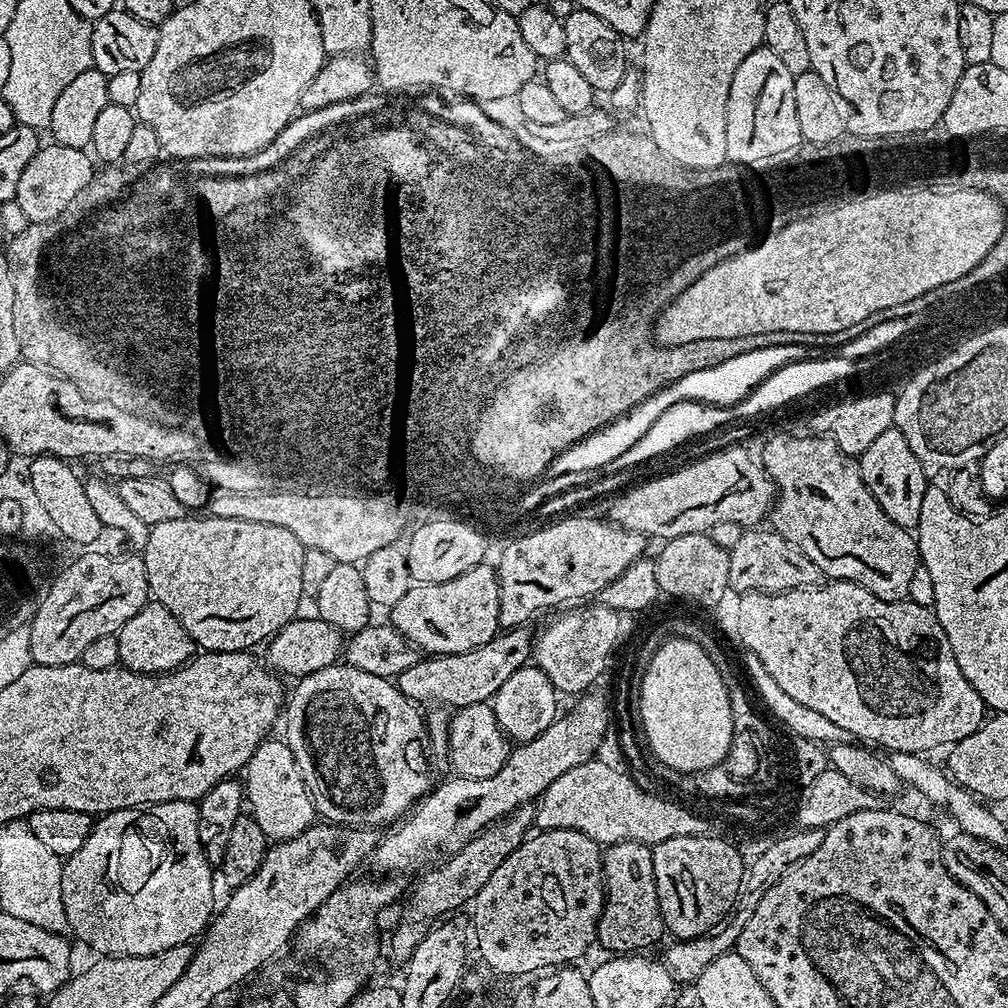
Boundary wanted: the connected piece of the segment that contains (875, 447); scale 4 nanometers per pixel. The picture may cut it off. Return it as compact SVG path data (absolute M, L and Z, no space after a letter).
M895 426L887 428L866 450L858 457L862 482L874 494L874 502L882 506L886 518L890 522L898 522L898 526L912 530L918 522L918 514L922 512L922 498L930 487L930 480L927 480L924 463L910 450L910 442L899 432Z

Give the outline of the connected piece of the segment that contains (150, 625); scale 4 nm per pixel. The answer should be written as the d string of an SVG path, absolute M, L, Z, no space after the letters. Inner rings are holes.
M155 602L144 604L142 610L138 610L138 614L134 614L134 618L130 618L130 622L126 622L126 626L122 626L115 637L120 664L132 672L174 672L194 655L192 635L184 629L182 622L178 622L178 618L174 618L174 614L170 614L170 610L166 610L166 606Z

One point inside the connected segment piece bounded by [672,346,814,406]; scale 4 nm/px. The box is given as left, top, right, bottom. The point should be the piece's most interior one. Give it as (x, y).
(726, 384)

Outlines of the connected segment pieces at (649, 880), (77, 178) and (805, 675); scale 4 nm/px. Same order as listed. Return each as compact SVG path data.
M637 840L607 845L602 852L604 898L594 929L595 939L608 954L636 954L666 936L658 906L652 848Z
M48 142L43 146L48 152L52 152L52 156L48 156L48 160L40 156L40 160L32 160L30 166L26 166L26 170L22 172L22 179L18 182L15 198L33 225L59 221L64 216L64 204L68 204L68 200L72 200L76 192L87 193L92 184L90 182L94 160L91 155L85 154L81 149L67 148L55 142Z
M834 580L831 582L821 582L814 588L791 588L789 592L746 592L743 593L738 602L738 640L744 643L743 647L749 652L758 656L763 666L766 666L770 677L778 682L786 693L790 694L797 702L802 702L805 706L810 706L813 710L826 715L838 726L855 736L857 741L863 742L868 746L875 746L880 750L891 752L912 752L919 754L928 754L931 748L943 749L945 746L951 746L957 740L966 738L980 729L981 724L986 719L986 706L966 682L966 674L958 666L958 658L954 658L954 650L950 650L950 638L946 638L946 630L938 622L935 611L932 608L923 608L917 604L902 600L883 600L870 590L852 583L850 580Z

